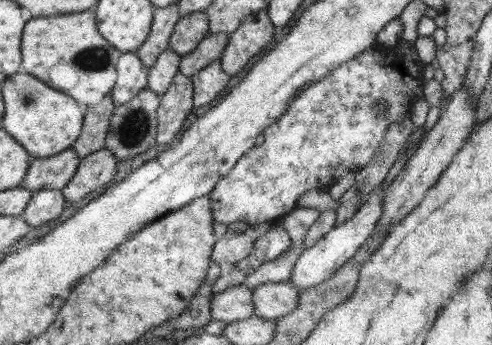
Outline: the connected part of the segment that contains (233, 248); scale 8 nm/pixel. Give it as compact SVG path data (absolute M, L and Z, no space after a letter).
M244 233L229 239L226 235L217 240L216 248L212 251L212 261L217 262L221 269L231 267L245 259L253 251L253 237Z

